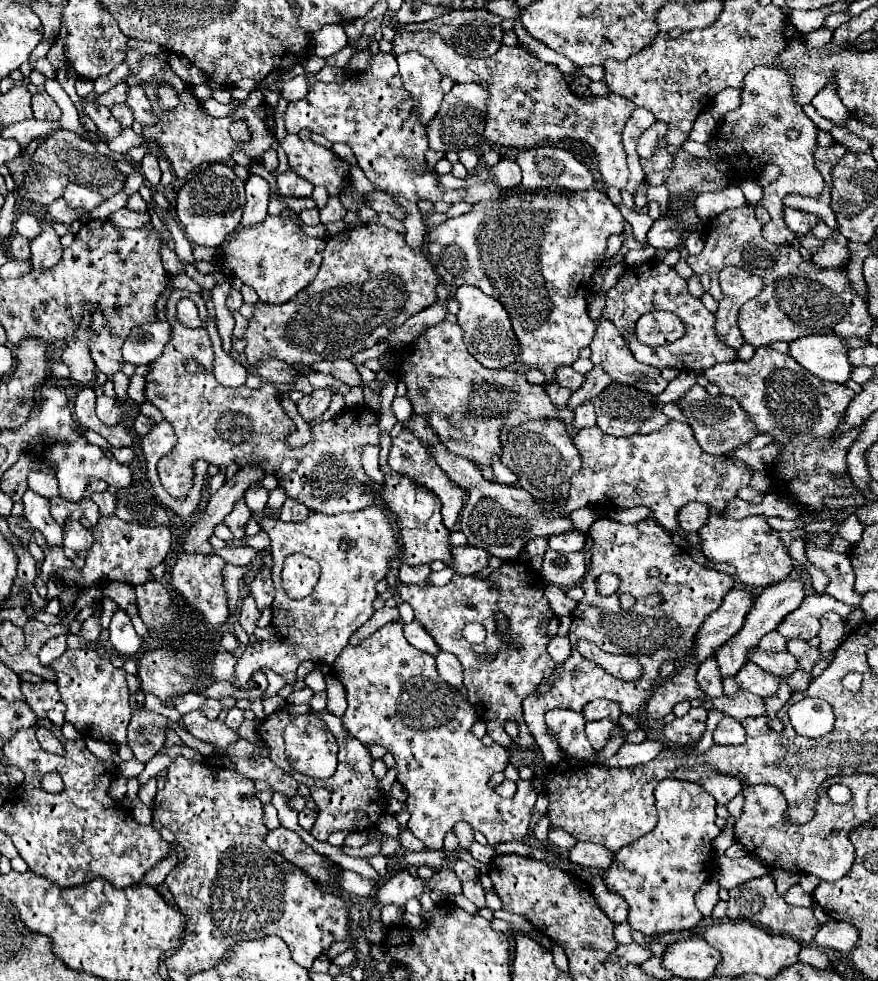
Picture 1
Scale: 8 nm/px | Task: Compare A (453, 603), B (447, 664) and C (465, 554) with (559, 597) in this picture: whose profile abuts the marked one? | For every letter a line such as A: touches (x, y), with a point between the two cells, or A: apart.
A: touches (548, 601)
B: apart
C: apart

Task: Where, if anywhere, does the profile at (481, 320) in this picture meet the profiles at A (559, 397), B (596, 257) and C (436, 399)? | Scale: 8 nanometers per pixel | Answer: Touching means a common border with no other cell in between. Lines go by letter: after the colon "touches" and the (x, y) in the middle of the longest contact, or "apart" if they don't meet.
A: apart
B: touches (501, 305)
C: touches (473, 355)

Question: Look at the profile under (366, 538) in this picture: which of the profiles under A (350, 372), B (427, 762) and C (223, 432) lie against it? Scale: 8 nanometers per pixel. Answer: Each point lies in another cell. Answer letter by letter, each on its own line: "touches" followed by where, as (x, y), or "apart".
A: apart
B: touches (339, 653)
C: touches (342, 511)

